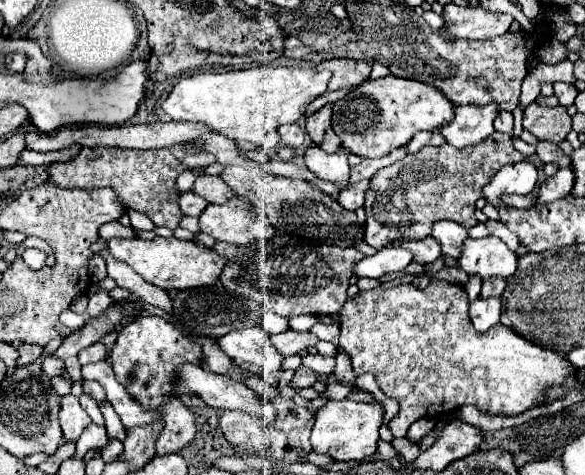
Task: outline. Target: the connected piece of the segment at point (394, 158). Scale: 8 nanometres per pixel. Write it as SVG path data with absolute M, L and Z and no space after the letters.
M399 147L397 151L391 151L389 155L385 157L377 157L377 159L363 159L361 165L353 167L351 169L351 183L359 181L359 179L371 179L379 169L391 165L391 163L397 163L399 159L403 159L407 155L407 147Z

